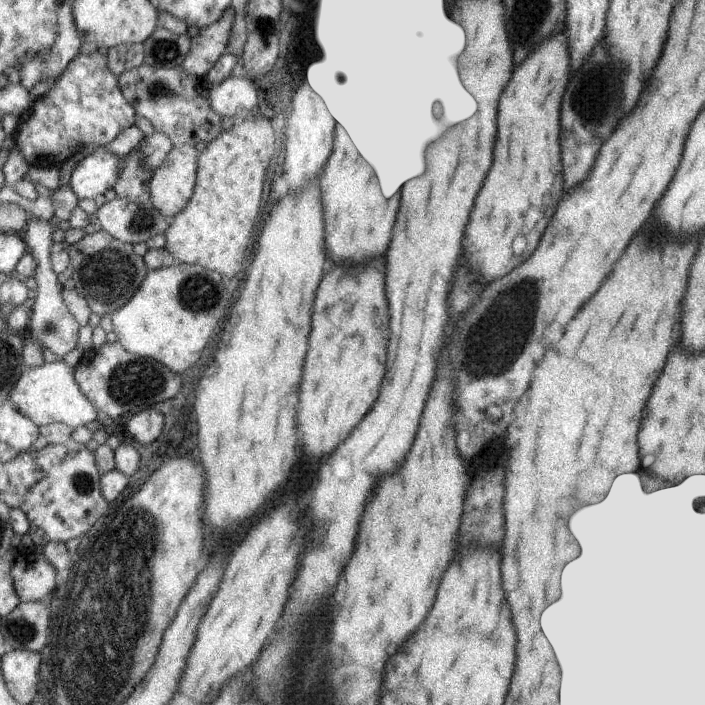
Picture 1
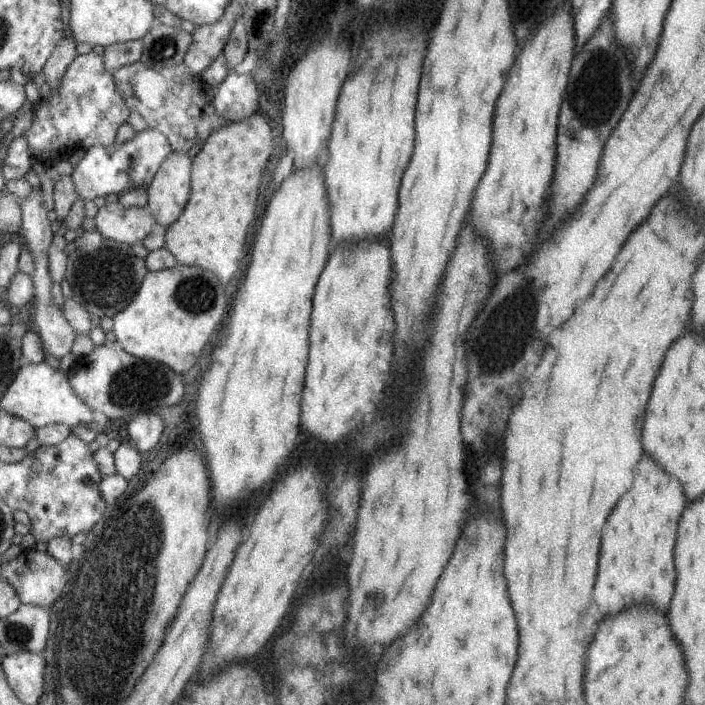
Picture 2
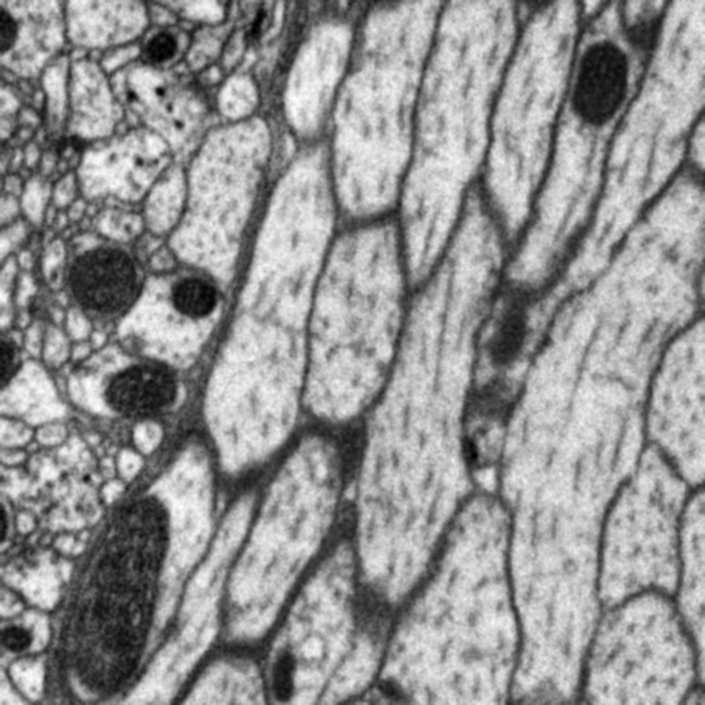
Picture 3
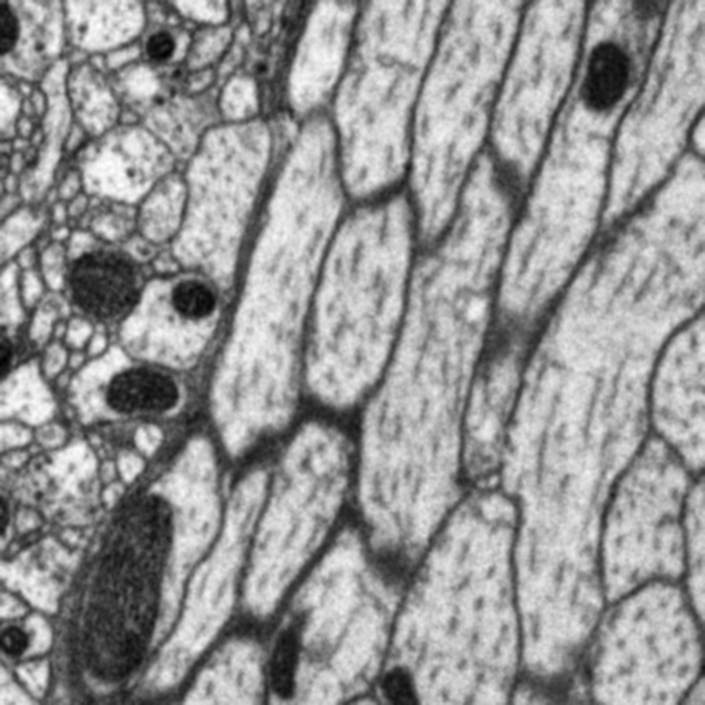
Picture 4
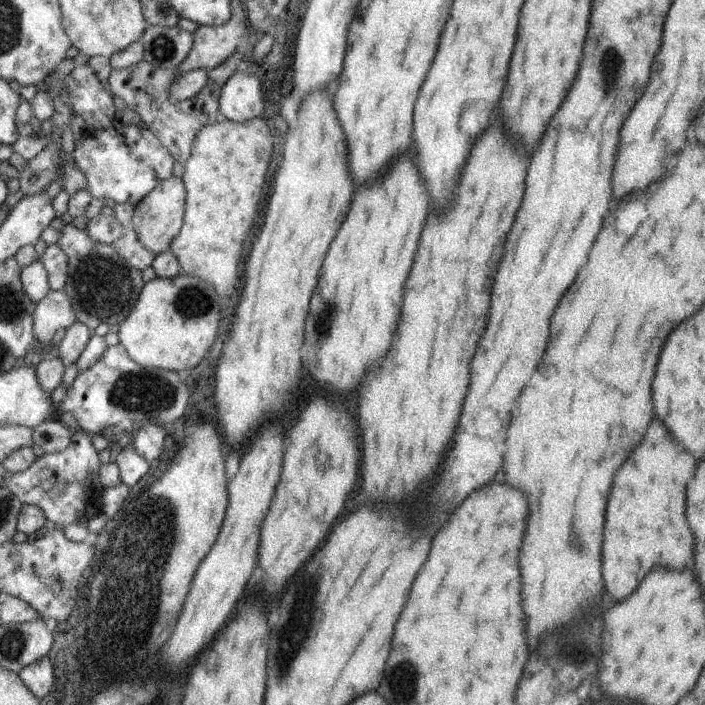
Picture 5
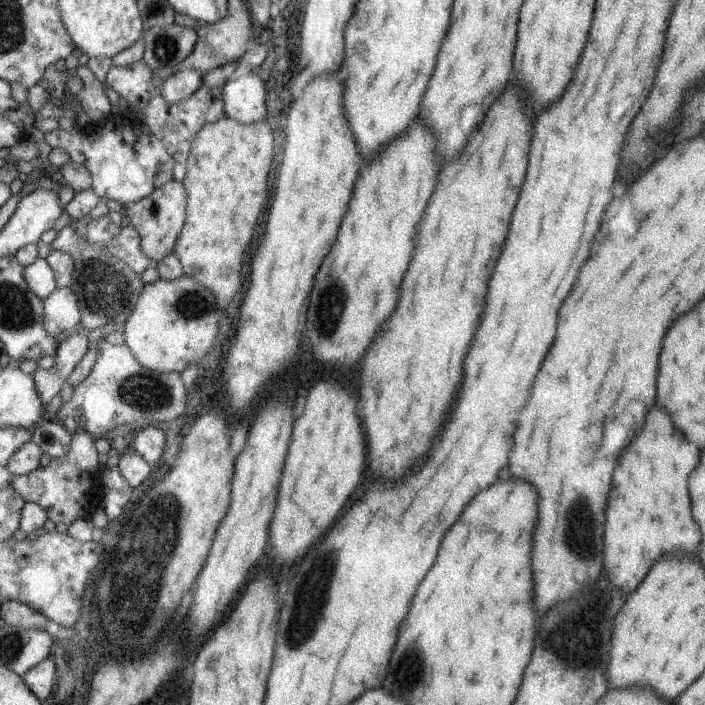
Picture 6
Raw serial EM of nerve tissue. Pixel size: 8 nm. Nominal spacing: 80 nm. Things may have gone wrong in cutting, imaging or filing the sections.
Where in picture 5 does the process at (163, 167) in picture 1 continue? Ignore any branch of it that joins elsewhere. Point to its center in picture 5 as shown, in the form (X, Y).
(158, 218)

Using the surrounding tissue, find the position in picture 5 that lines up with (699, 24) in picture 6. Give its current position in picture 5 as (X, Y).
(699, 24)

